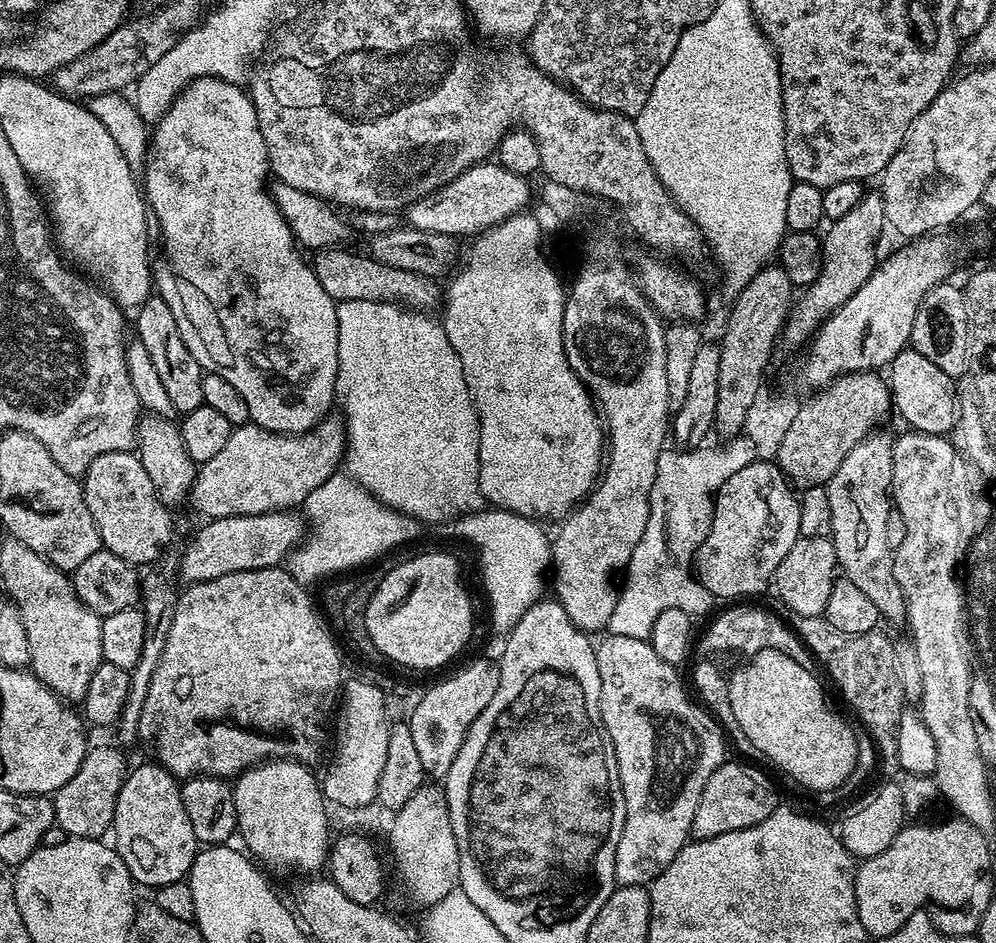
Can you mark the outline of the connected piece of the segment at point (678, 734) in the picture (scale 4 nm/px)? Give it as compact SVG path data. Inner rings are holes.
M611 634L605 635L604 638L605 640L601 644L599 641L595 645L598 678L602 678L600 709L602 710L602 722L606 726L606 734L610 734L610 742L614 746L614 754L618 762L618 778L622 782L622 794L626 802L626 822L622 830L622 838L618 838L618 850L614 854L614 874L619 886L647 886L652 883L654 878L658 878L658 874L662 874L662 870L666 870L666 866L670 866L670 862L674 862L676 855L681 852L685 844L689 843L694 814L698 811L698 802L702 802L702 794L706 790L714 770L718 770L721 764L725 763L724 740L726 744L726 736L720 724L695 699L692 701L688 697L688 692L684 689L679 674L676 673L679 672L677 665L662 662L662 658L658 658L658 654L654 654L652 645L647 640Z

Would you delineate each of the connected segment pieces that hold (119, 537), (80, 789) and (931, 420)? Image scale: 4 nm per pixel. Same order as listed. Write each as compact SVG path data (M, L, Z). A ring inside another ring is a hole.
M135 451L98 454L98 458L94 458L94 462L84 472L82 483L86 506L90 510L90 518L94 518L94 526L98 526L103 551L118 554L118 558L124 558L126 562L137 566L151 565L165 555L164 547L172 540L173 513L158 498L154 482L150 482L146 466L142 466Z
M89 747L84 755L82 766L78 766L78 774L66 782L51 797L56 815L55 825L66 830L69 838L90 838L99 840L109 835L114 818L114 806L118 802L118 790L122 790L124 777L130 771L130 764L124 761L124 756L119 747L96 748Z
M903 348L886 369L886 379L892 390L895 415L900 415L913 432L942 436L958 424L958 388L953 377L942 374L930 358L918 354L915 348Z

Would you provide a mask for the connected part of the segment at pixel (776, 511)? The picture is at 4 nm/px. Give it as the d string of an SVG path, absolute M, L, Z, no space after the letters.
M757 458L721 484L715 494L709 533L695 554L697 580L715 598L728 600L724 602L752 598L748 596L756 596L767 588L769 591L778 562L786 558L790 546L801 537L797 493L780 465L768 460Z

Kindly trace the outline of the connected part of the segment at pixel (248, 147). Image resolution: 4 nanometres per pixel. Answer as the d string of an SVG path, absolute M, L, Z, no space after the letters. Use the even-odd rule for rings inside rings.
M199 76L179 92L174 103L164 111L164 117L157 120L151 129L150 147L142 169L142 190L151 211L160 220L160 239L162 247L164 246L164 261L158 264L154 284L158 289L158 295L164 299L166 306L170 306L170 311L174 314L174 322L178 322L182 342L186 342L190 354L194 354L201 368L205 372L213 372L226 378L226 382L230 382L230 386L234 386L234 390L238 390L238 394L246 398L249 421L271 432L285 432L287 436L299 436L301 432L308 432L316 427L331 413L328 411L331 410L332 404L334 408L334 401L338 396L336 379L340 359L338 358L337 301L322 288L313 265L300 257L302 252L292 235L292 230L266 187L270 180L266 138L262 138L262 130L258 126L258 114L252 97L242 89L240 84L231 84L229 80L223 80L217 76Z

